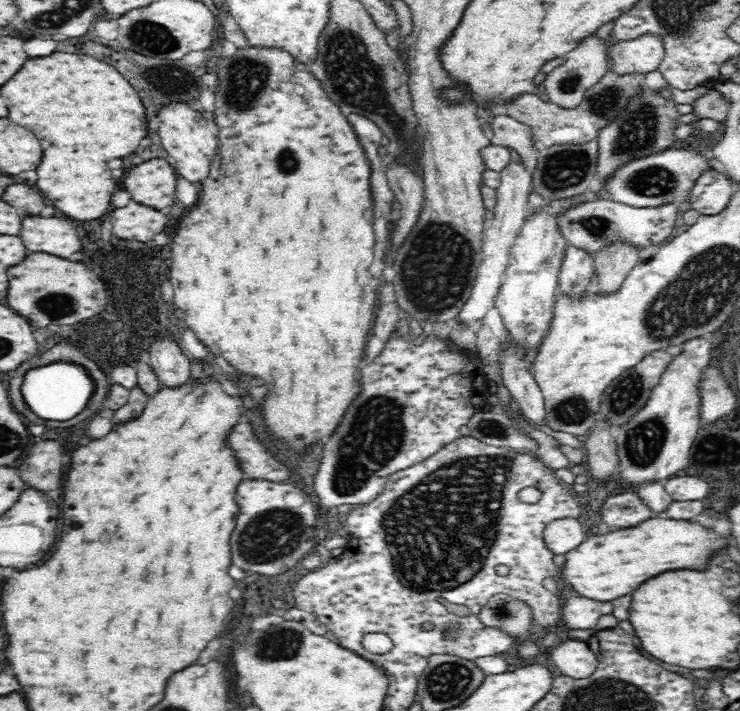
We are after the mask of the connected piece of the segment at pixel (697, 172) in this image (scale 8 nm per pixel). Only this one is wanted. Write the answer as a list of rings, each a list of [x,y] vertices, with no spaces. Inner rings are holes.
[[[670,148],[645,157],[633,158],[608,175],[606,182],[601,182],[602,191],[596,191],[592,198],[594,201],[608,200],[636,208],[686,202],[697,178],[712,167],[713,162],[711,159],[708,163],[708,159],[694,151]]]

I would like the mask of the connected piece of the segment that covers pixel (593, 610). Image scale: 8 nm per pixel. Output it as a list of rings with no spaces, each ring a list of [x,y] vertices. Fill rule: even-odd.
[[[572,598],[562,601],[561,618],[570,630],[594,629],[600,614],[612,613],[612,606],[606,602],[592,602],[589,598]]]

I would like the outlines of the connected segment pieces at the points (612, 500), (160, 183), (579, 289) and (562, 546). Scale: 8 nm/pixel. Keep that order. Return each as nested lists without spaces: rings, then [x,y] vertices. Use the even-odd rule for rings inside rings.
[[[627,491],[608,496],[599,511],[610,528],[628,528],[650,519],[650,507],[636,492]]]
[[[150,158],[124,176],[124,188],[136,202],[164,208],[174,202],[176,170],[164,158]]]
[[[568,246],[559,274],[559,294],[572,300],[580,300],[588,292],[592,273],[595,272],[594,257],[576,247]]]
[[[558,518],[546,525],[543,539],[552,554],[565,555],[569,550],[575,549],[584,542],[587,535],[588,532],[584,531],[576,518]]]

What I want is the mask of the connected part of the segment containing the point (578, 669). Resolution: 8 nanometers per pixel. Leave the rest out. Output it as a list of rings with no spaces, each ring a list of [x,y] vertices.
[[[580,639],[560,640],[550,656],[560,673],[573,678],[588,678],[598,666],[594,643]]]

